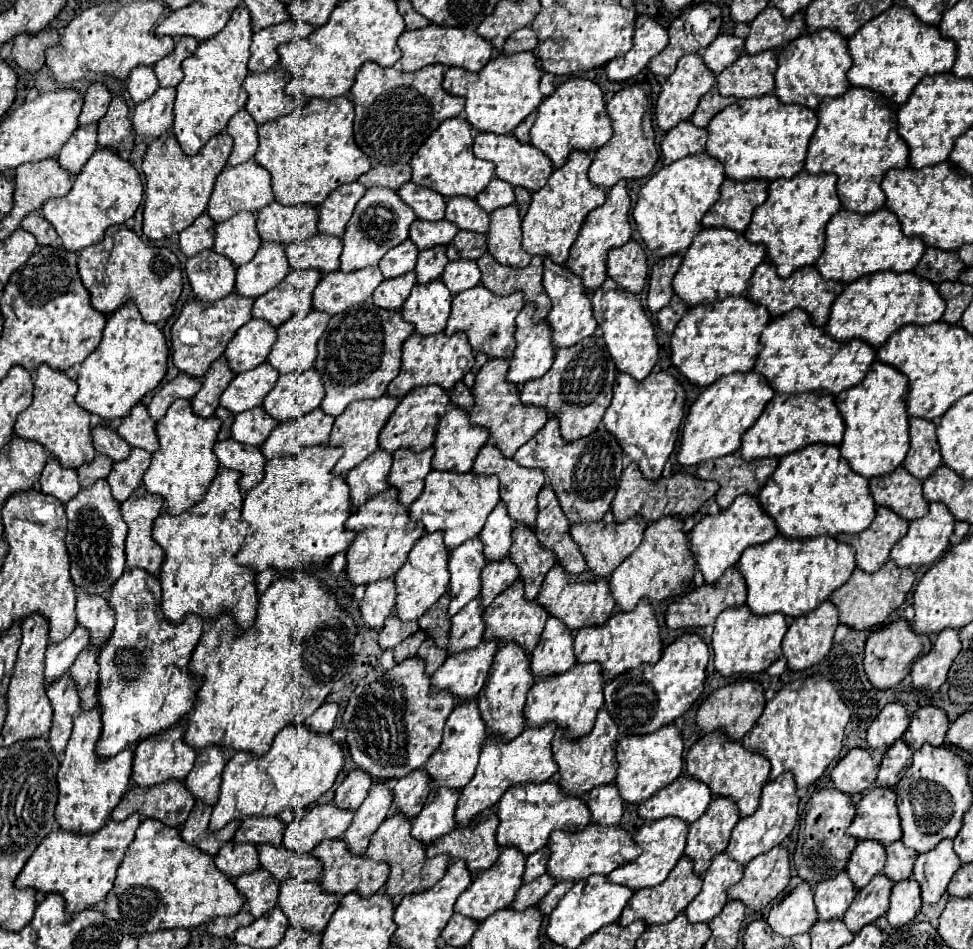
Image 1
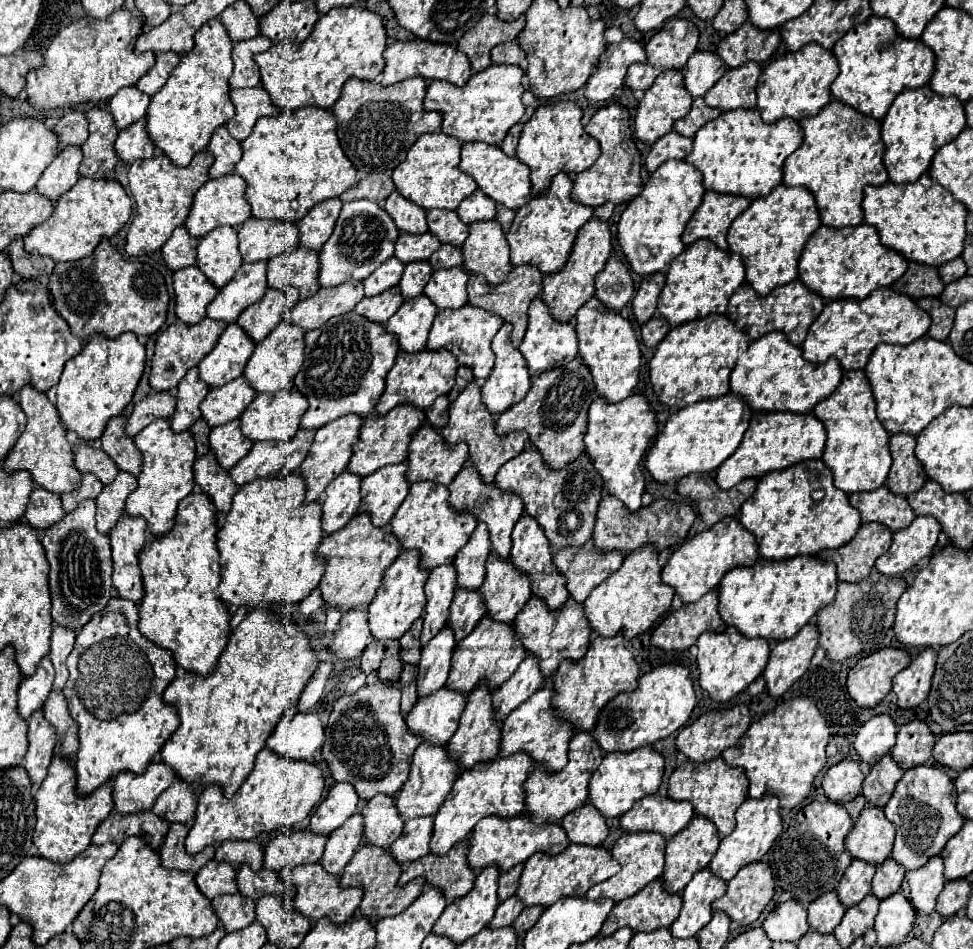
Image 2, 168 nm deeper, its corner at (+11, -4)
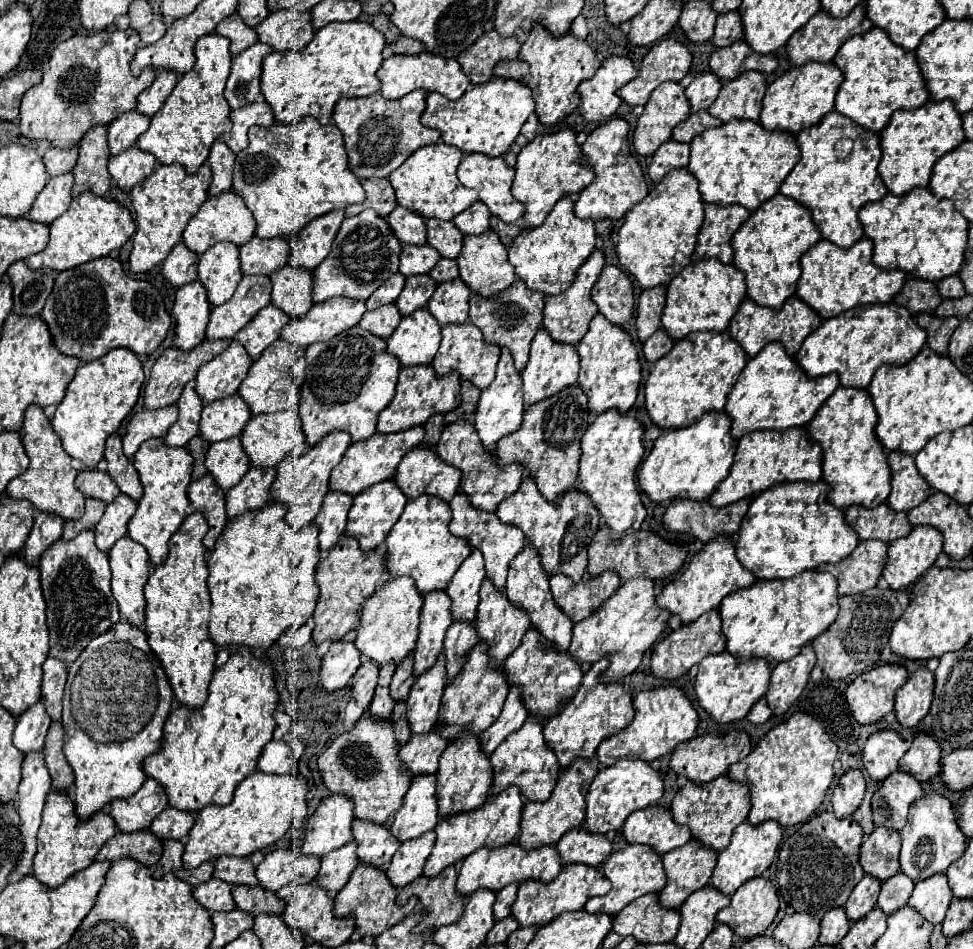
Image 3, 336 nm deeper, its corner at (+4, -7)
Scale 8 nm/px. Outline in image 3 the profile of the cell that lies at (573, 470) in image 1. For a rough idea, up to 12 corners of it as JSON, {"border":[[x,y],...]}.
{"border":[[526,477],[500,503],[548,575],[584,577],[600,515],[570,491],[552,507]]}

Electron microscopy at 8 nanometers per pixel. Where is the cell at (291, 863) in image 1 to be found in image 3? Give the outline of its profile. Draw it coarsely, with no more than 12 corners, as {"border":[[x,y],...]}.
{"border":[[234,887],[236,909],[282,915],[284,901],[262,887]]}

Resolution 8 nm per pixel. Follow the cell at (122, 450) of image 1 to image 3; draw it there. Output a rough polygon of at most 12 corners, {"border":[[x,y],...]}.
{"border":[[102,471],[78,473],[76,487],[106,505],[120,495]]}

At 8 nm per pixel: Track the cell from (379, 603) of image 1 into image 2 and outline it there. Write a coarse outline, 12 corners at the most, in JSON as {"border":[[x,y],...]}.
{"border":[[367,608],[343,614],[329,648],[337,660],[359,658],[367,642]]}

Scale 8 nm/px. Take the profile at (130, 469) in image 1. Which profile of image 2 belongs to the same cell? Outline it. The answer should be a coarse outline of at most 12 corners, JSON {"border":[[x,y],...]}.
{"border":[[125,470],[97,496],[97,528],[109,532],[137,488]]}

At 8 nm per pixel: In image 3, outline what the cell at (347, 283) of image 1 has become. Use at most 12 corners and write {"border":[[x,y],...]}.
{"border":[[326,299],[291,318],[282,337],[300,349],[356,327],[364,301]]}

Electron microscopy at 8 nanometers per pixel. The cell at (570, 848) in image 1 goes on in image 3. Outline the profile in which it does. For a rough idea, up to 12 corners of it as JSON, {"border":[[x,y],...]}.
{"border":[[566,865],[544,883],[520,883],[512,917],[542,927],[580,911],[610,885],[596,867]]}

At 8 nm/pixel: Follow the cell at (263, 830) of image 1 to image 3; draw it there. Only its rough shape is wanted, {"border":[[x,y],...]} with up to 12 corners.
{"border":[[220,857],[214,877],[256,887],[250,859]]}

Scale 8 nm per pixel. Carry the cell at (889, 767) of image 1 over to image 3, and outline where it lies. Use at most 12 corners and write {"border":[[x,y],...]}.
{"border":[[894,771],[872,801],[874,825],[902,831],[924,797],[912,775]]}

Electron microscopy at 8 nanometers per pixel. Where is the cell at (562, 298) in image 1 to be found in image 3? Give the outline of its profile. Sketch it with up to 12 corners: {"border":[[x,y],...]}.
{"border":[[540,329],[522,371],[524,405],[576,383],[576,347]]}

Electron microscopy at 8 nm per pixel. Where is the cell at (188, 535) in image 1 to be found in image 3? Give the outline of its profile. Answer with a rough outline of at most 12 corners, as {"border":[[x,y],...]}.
{"border":[[192,513],[144,587],[148,645],[174,697],[204,705],[216,649]]}

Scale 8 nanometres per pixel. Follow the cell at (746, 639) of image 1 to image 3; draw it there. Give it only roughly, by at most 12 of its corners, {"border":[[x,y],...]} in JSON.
{"border":[[726,651],[700,661],[696,699],[716,723],[742,721],[772,667]]}

